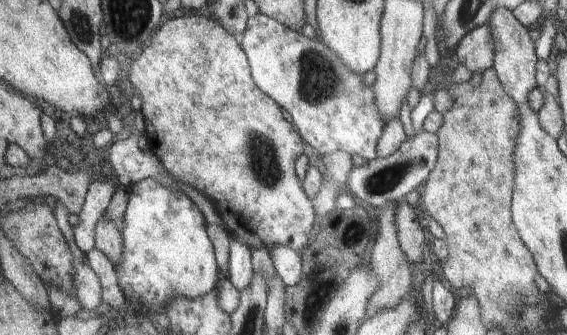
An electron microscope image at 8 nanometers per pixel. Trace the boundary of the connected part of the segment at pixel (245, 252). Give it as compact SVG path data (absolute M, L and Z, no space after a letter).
M231 236L231 262L229 266L231 279L234 284L244 292L254 282L256 272L253 263L253 250L242 240Z

